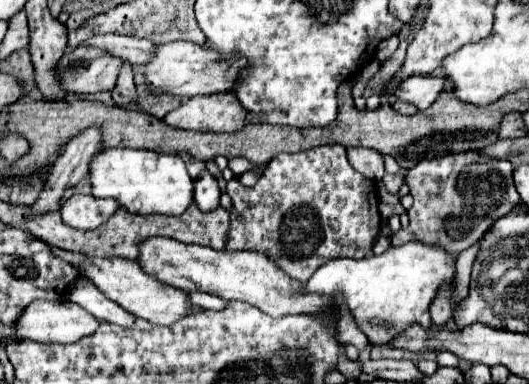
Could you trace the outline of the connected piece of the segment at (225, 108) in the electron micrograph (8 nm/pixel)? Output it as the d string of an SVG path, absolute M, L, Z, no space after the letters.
M234 93L196 95L170 111L164 121L180 129L206 129L214 133L240 131L246 125L248 111Z

